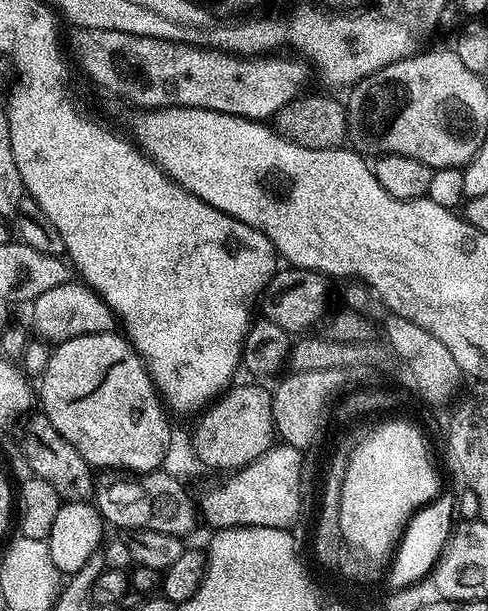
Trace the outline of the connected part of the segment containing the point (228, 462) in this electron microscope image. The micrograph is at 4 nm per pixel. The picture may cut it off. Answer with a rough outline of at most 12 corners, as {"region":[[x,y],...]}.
{"region":[[231,387],[201,409],[190,444],[237,470],[275,447],[271,389]]}

